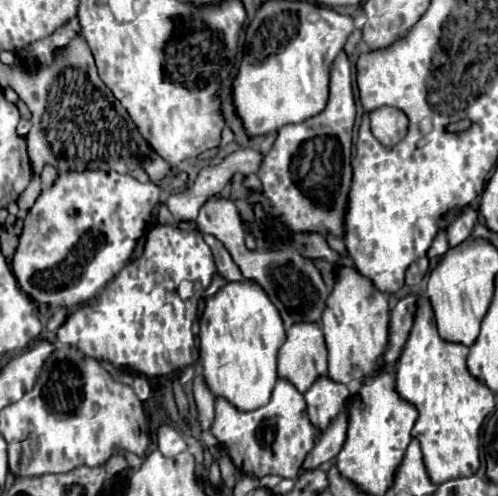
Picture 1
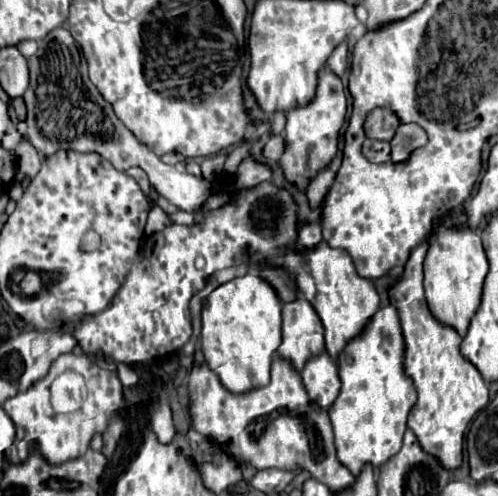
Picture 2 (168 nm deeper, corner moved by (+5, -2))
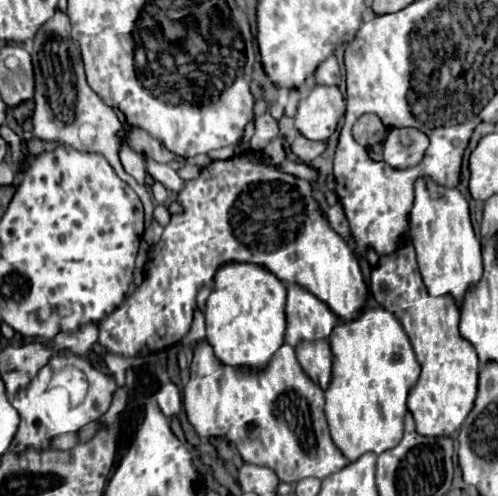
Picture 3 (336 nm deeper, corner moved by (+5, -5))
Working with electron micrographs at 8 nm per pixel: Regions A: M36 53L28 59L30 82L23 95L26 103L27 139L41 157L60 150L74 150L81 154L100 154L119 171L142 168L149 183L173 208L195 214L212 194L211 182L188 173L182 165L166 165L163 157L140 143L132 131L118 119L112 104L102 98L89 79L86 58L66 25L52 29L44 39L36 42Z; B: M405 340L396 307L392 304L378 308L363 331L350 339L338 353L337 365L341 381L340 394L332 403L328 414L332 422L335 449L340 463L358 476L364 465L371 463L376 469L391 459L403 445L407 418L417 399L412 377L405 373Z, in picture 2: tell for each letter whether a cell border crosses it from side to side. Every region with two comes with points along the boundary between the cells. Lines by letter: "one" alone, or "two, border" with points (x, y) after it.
A: one
B: one

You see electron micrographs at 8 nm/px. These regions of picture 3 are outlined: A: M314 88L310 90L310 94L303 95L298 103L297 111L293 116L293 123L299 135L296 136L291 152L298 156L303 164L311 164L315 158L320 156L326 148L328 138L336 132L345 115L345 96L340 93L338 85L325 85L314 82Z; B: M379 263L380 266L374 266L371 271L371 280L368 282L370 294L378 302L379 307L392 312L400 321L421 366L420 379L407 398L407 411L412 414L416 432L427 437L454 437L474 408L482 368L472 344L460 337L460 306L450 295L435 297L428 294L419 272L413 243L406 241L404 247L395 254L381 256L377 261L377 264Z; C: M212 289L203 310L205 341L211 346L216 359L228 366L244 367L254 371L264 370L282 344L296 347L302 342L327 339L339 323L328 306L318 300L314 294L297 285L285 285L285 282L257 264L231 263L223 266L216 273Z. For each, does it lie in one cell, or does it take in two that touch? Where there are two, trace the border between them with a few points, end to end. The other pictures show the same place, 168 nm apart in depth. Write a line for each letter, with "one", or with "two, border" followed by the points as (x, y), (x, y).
A: two, border (299, 135), (301, 134), (308, 139), (326, 142)
B: one
C: two, border (287, 285), (284, 305), (284, 342)

